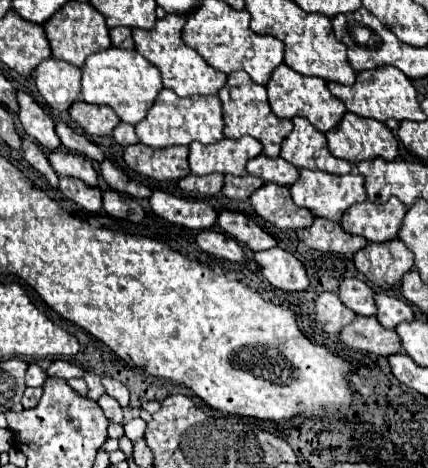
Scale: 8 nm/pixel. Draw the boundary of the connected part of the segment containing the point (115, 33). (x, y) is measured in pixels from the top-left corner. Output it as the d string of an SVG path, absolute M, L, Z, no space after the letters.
M115 26L111 28L111 42L117 48L133 48L133 38L131 38L131 28Z

